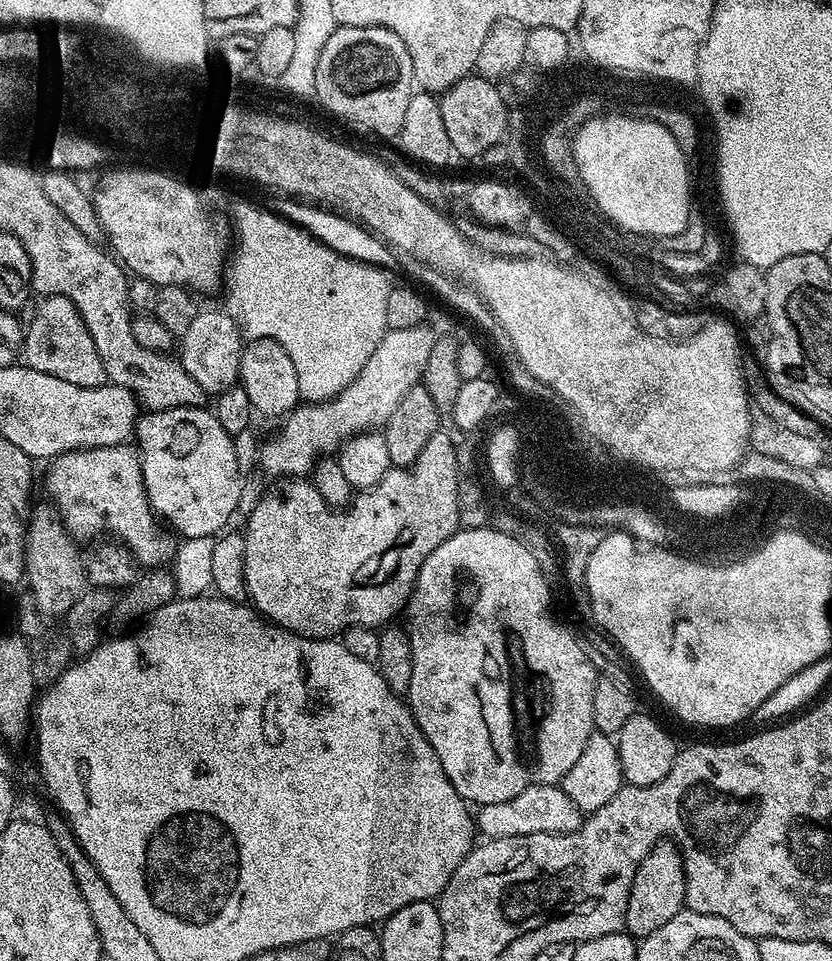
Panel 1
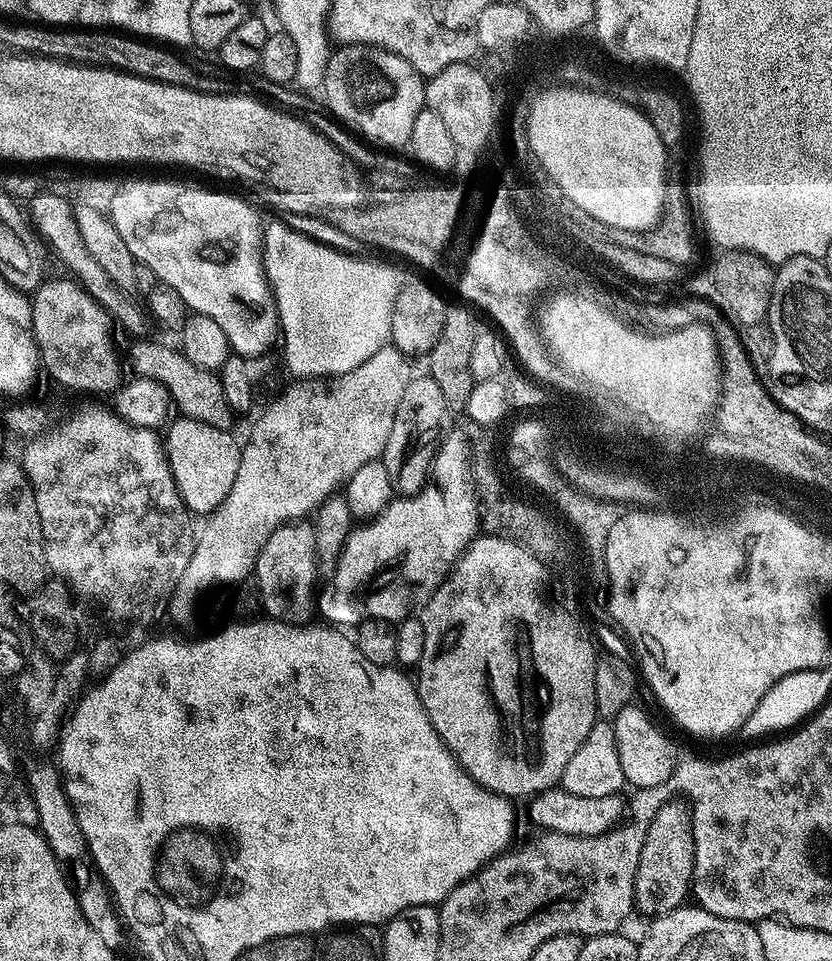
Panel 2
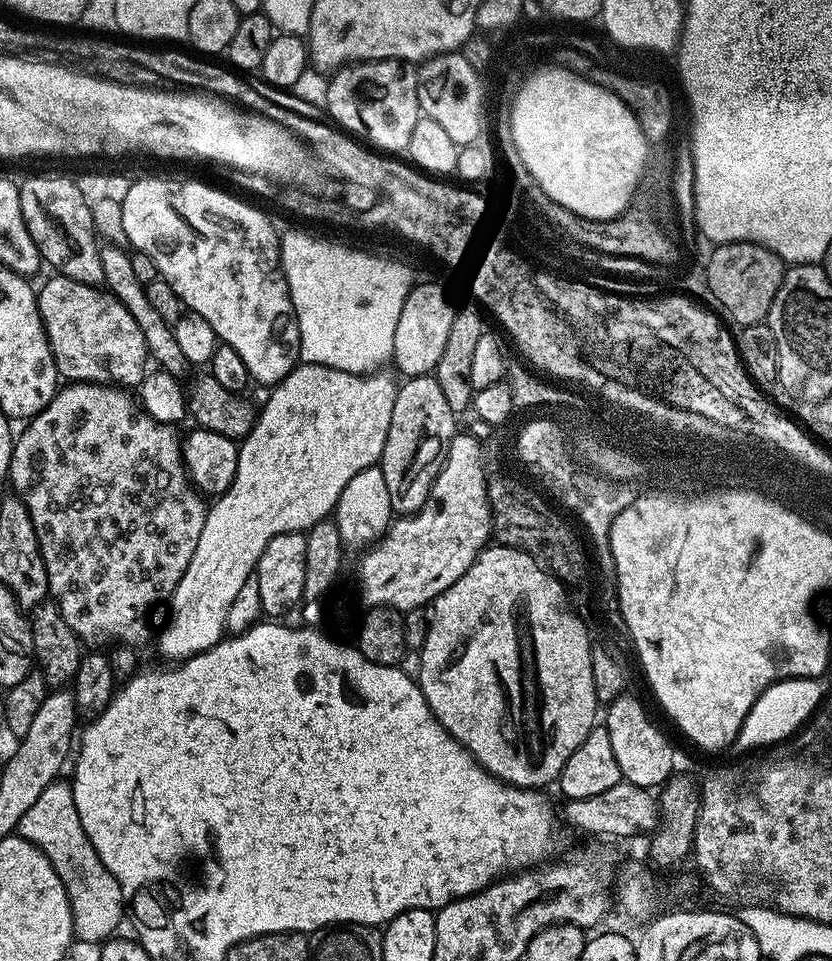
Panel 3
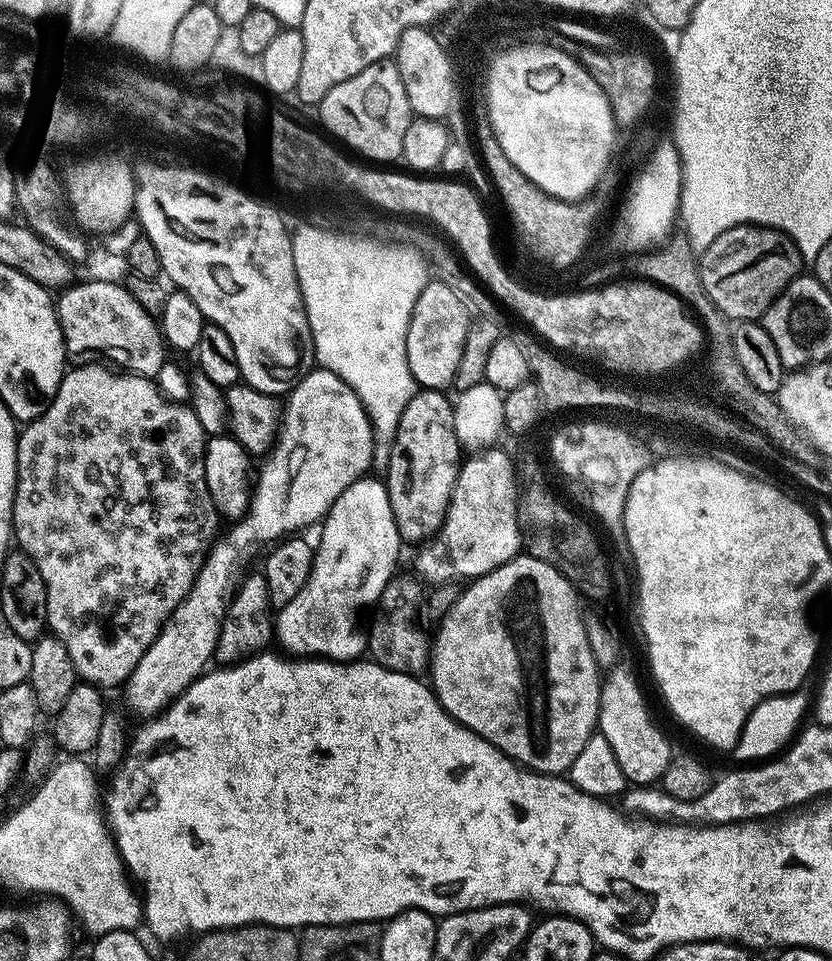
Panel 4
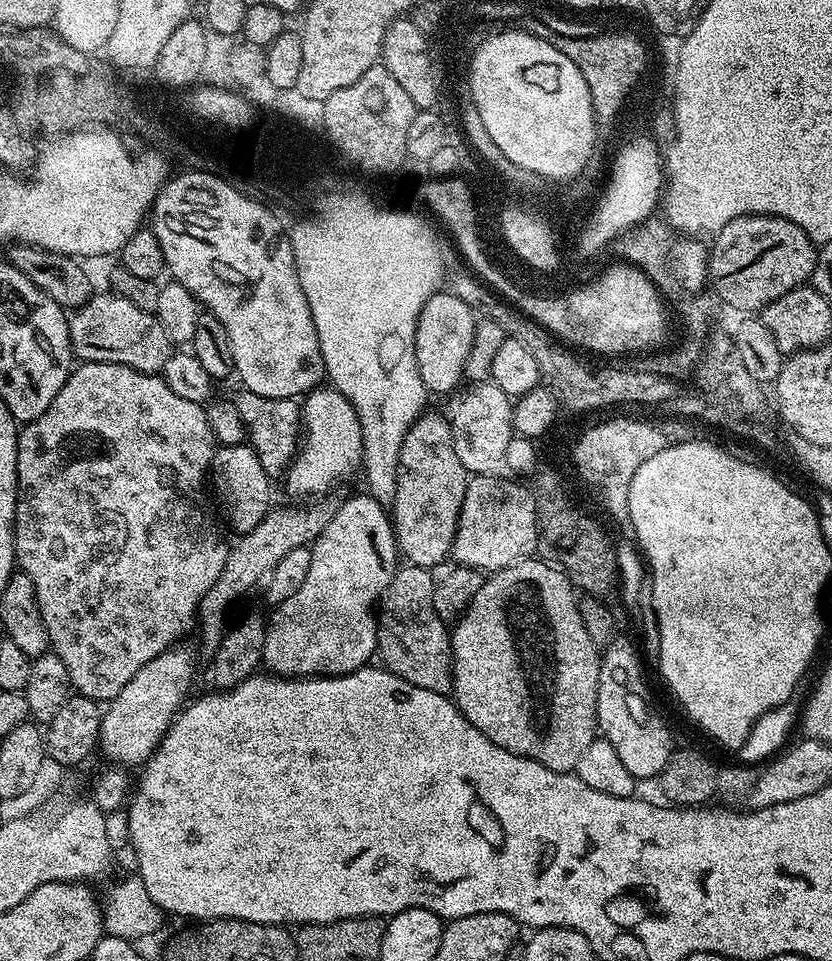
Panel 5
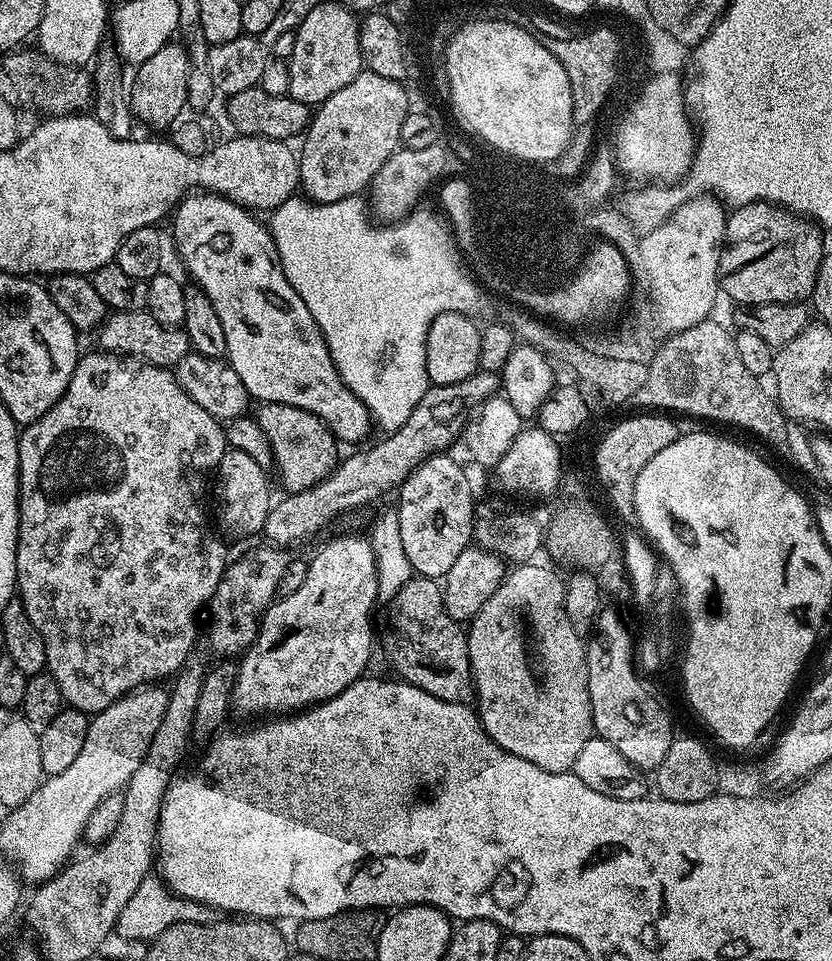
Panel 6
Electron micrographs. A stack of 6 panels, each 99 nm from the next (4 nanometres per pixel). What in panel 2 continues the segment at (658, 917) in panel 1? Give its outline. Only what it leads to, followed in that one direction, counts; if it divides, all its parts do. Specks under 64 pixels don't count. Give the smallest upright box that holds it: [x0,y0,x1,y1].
[632,798,694,918]

